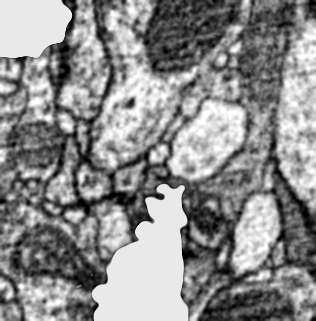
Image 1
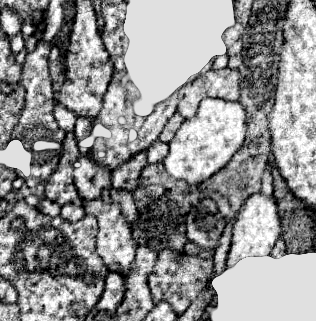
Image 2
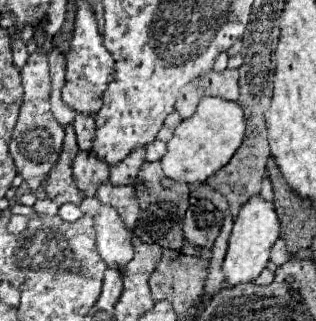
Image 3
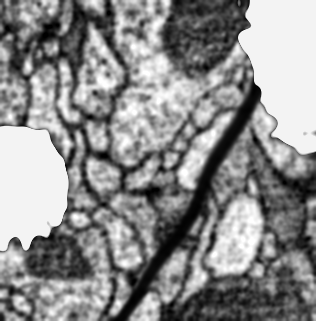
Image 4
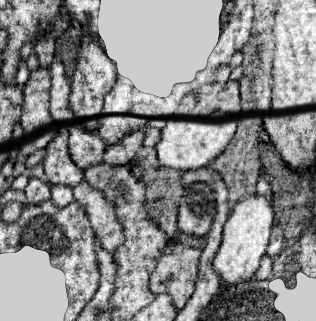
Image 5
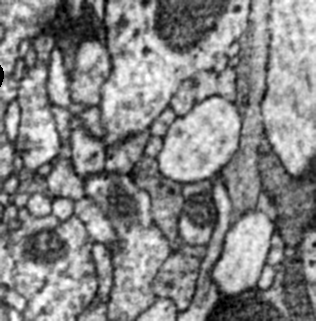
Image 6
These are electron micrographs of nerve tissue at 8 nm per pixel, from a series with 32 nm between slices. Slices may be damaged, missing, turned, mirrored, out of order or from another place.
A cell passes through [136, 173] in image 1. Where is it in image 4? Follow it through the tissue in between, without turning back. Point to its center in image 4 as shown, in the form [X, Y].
[139, 181]

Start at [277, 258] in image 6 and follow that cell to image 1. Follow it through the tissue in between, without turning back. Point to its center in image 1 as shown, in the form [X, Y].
[279, 257]

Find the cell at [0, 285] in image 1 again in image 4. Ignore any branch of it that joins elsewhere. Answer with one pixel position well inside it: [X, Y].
[22, 304]

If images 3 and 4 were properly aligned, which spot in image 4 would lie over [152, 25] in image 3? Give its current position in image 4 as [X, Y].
[166, 35]

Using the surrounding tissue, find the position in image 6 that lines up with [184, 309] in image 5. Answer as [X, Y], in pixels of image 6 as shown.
[185, 315]

